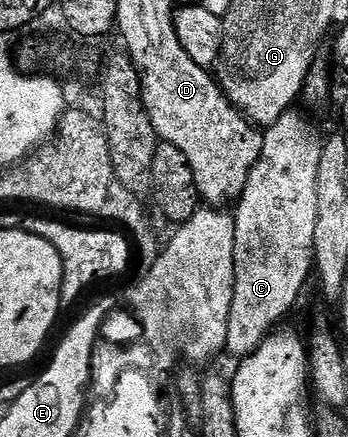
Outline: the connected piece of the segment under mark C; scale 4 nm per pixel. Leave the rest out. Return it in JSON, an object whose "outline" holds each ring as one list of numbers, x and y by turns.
{"outline":[[298,109,285,111,282,116,265,128,262,136,264,149,260,149,260,157,256,165,250,170,248,181,244,185,241,195,236,200,236,206,232,214,235,221,235,295,232,297,231,315,228,321,228,335,225,350,237,357,250,355,256,348,264,342,267,337,279,326,278,323,294,307,294,302,298,299,298,294,302,291,302,286,306,283,306,278,311,278,314,266,314,238,316,237,316,176,320,170,320,153,324,142,323,136,318,136,318,131,298,112]]}

